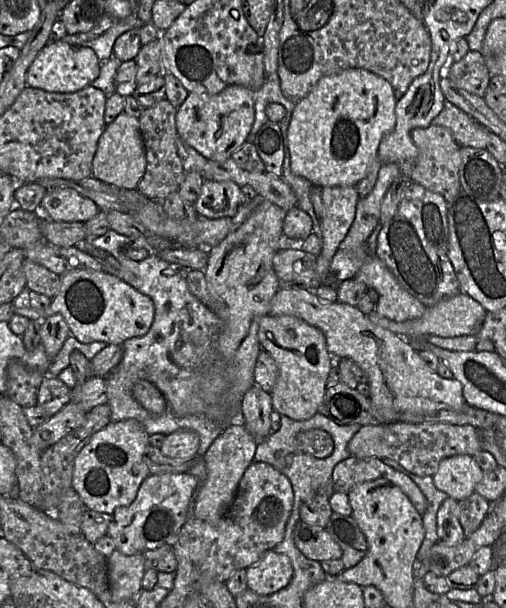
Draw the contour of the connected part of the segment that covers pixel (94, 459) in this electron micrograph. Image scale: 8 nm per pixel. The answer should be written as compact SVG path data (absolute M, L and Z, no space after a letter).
M136 419L110 422L95 433L74 462L72 488L87 509L112 515L118 507L136 499L142 482L150 475L144 461L149 435Z

